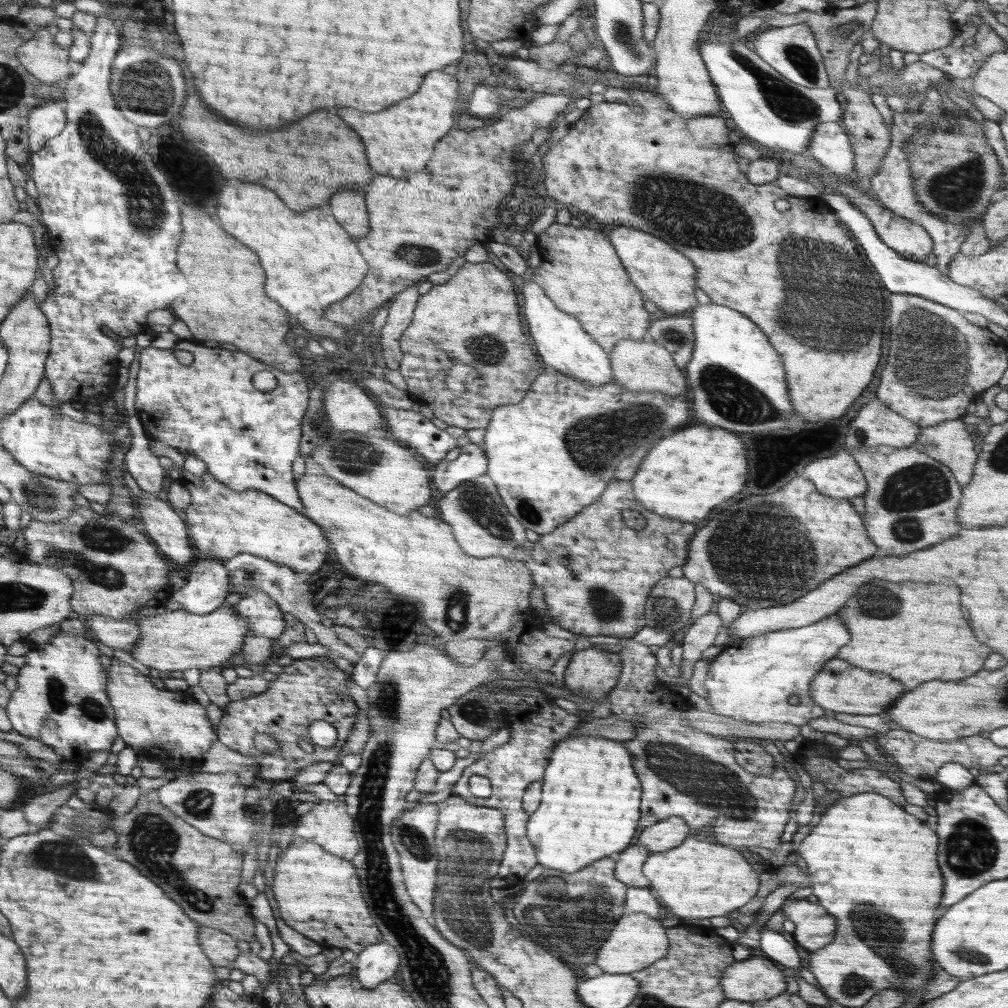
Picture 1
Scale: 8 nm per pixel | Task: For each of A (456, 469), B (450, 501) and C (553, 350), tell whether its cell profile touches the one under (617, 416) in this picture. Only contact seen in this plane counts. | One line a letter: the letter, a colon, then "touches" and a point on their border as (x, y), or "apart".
A: touches (485, 457)
B: touches (503, 502)
C: touches (575, 378)

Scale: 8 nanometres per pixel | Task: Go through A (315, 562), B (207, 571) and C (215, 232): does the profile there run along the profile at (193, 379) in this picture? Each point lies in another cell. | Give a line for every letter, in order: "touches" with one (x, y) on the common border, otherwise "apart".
A: touches (256, 489)
B: apart
C: touches (265, 362)

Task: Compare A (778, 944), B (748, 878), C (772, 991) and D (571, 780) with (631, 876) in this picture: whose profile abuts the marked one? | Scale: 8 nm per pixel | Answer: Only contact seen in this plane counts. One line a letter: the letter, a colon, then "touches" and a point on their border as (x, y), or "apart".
A: apart
B: touches (643, 872)
C: apart
D: touches (623, 850)

